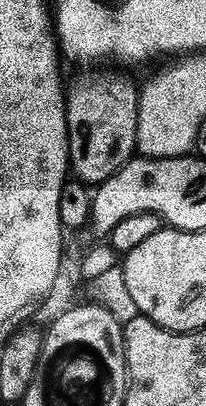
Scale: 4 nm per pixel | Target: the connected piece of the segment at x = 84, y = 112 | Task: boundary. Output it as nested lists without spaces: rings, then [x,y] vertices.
[[[92,74],[66,94],[70,170],[85,184],[105,182],[136,150],[138,86],[124,74]]]

